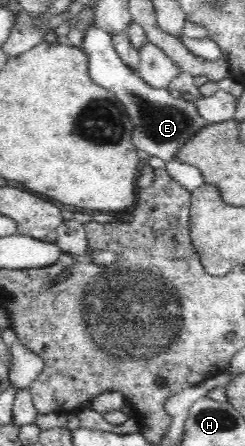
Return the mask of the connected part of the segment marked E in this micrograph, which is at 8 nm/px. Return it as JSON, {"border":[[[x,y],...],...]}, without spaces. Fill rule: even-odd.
{"border":[[[97,25],[87,30],[86,39],[80,47],[88,54],[91,78],[104,89],[111,91],[124,104],[133,123],[133,144],[136,151],[140,149],[165,162],[176,160],[180,149],[191,137],[210,124],[200,115],[195,100],[172,97],[168,87],[158,89],[148,85],[137,70],[126,65],[117,54],[110,34]]]}

